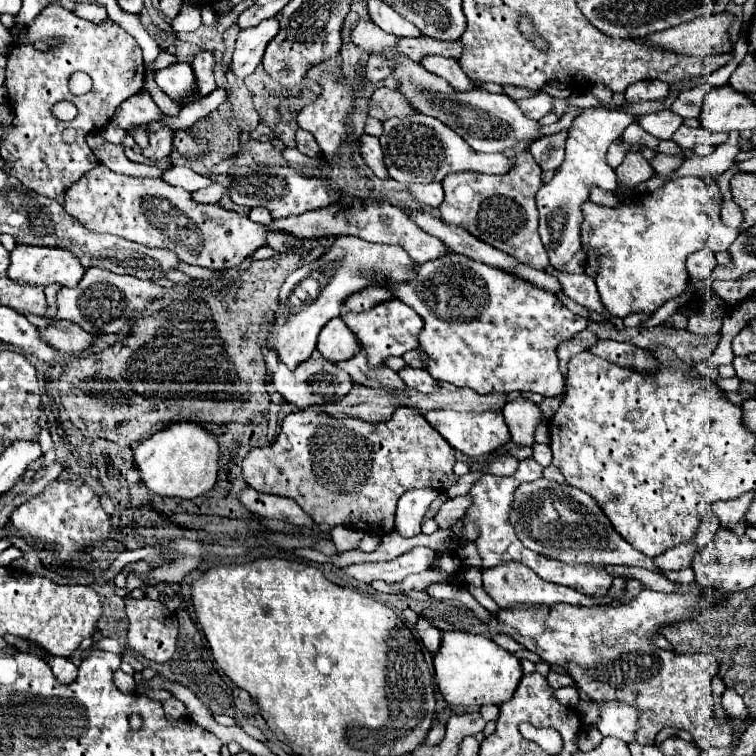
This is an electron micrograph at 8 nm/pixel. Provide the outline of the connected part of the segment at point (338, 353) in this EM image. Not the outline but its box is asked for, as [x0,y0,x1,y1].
[318,317,360,361]

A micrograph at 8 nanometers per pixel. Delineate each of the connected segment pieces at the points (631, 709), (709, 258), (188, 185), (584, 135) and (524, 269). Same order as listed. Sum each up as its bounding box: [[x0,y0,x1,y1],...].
[[594,701,638,743],[686,247,716,279],[161,166,212,193],[536,109,636,267],[514,265,562,293]]

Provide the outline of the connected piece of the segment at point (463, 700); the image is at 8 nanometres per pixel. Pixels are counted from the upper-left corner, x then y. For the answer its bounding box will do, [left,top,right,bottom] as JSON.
[434,631,522,705]

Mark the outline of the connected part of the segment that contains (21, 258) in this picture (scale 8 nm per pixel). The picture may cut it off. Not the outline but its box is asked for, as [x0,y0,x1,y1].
[8,245,86,287]

